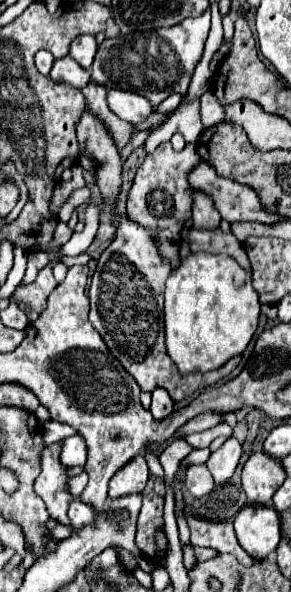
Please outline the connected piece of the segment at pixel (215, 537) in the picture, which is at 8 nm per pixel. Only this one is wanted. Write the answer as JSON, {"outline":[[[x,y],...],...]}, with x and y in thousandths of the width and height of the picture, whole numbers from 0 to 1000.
{"outline":[[[643,875],[643,882],[649,882],[663,922],[725,922],[753,932],[801,936],[842,956],[876,953],[876,946],[808,912],[794,882],[704,882],[684,875]]]}

